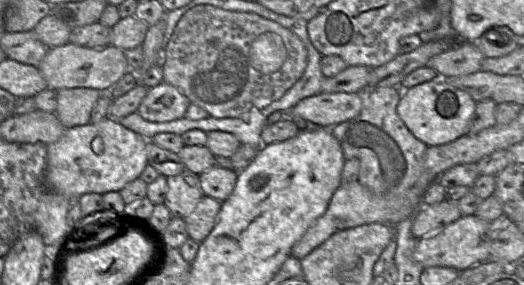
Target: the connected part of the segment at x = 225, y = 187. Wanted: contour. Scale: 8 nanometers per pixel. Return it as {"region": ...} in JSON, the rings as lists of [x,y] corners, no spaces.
{"region":[[[216,165],[203,172],[199,175],[203,196],[211,197],[220,202],[225,201],[236,185],[237,173],[233,169]]]}

